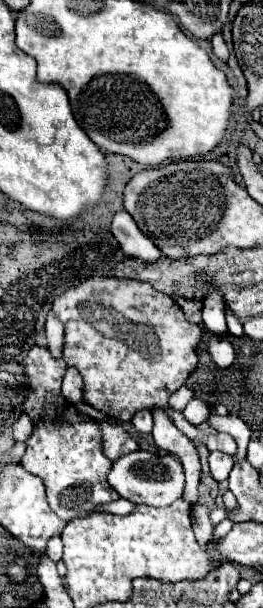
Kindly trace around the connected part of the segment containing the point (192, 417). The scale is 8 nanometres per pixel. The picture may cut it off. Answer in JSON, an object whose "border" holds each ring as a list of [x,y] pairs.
{"border":[[[193,398],[193,400],[186,405],[182,413],[188,422],[194,426],[198,426],[208,418],[210,408],[209,406],[205,406],[203,402],[199,402],[197,398]]]}

